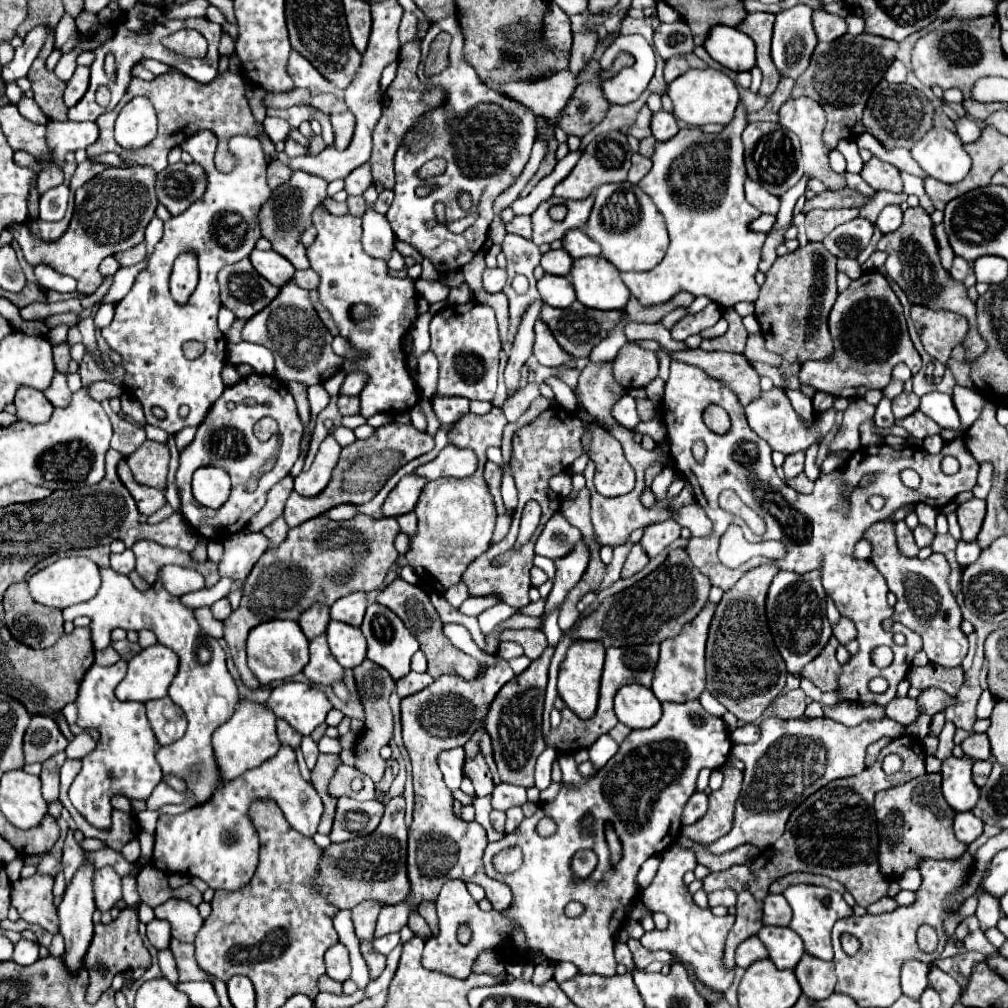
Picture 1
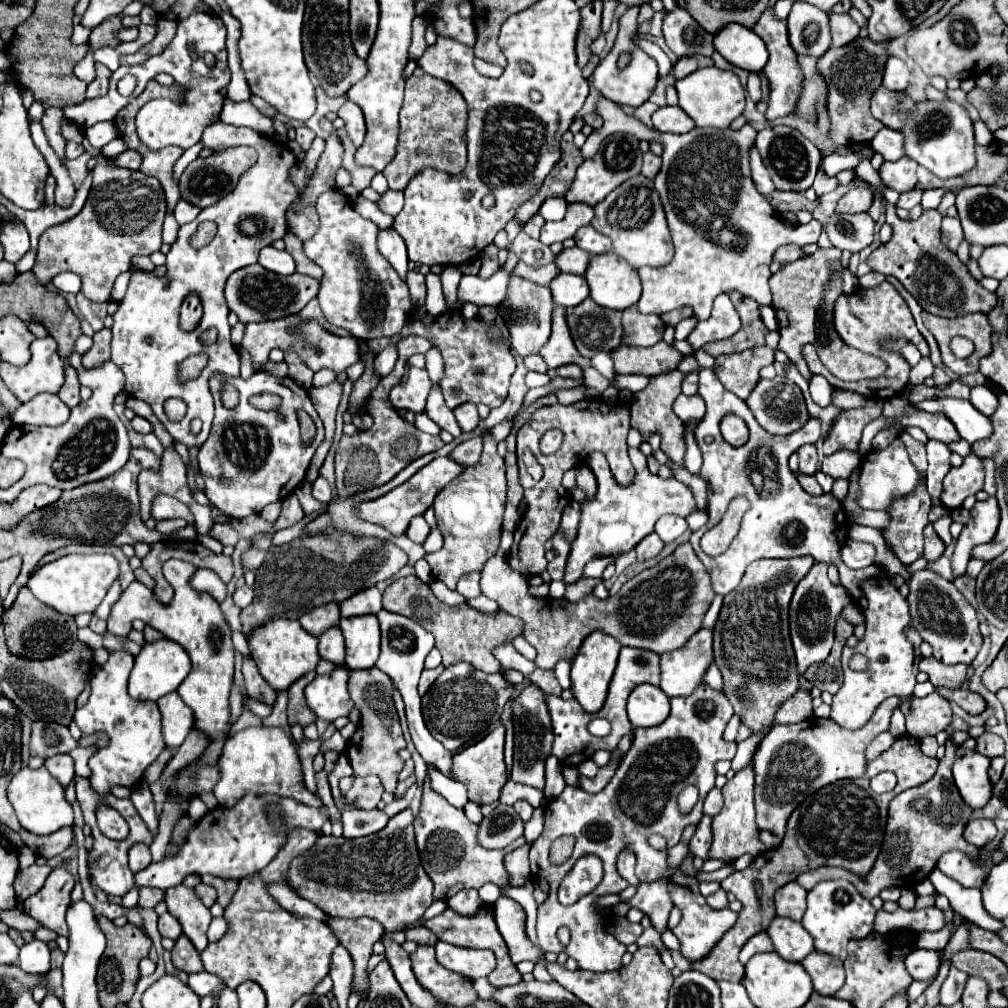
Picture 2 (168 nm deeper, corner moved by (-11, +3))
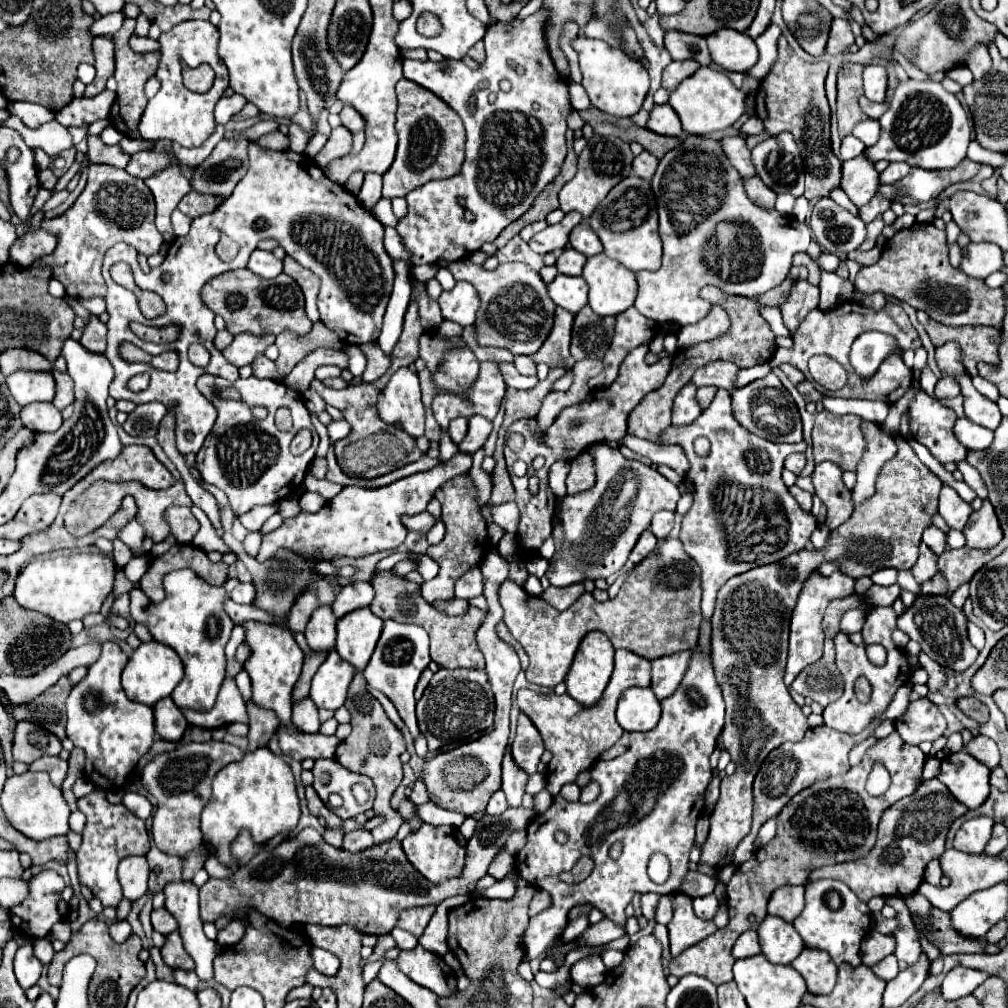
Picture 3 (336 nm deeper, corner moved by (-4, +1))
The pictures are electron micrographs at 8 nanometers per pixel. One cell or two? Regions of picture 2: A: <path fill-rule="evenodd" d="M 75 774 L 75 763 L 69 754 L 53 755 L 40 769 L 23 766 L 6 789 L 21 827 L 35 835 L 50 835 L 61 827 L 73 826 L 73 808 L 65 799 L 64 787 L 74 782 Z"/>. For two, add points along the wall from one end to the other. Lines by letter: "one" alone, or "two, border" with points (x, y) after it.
A: two, border (43, 766), (53, 777), (63, 788)

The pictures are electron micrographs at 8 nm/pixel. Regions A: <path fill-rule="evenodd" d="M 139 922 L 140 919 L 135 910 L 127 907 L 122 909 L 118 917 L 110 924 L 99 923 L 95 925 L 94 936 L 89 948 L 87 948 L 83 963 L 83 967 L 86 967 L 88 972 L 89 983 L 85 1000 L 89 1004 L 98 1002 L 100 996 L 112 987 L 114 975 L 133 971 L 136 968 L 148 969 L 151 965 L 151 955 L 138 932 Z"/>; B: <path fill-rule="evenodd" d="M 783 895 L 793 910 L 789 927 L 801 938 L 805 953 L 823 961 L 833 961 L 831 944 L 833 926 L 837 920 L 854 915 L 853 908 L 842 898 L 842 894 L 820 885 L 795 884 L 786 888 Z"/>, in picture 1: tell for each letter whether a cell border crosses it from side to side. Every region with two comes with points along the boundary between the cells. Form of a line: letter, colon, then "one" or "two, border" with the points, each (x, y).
A: one
B: one

